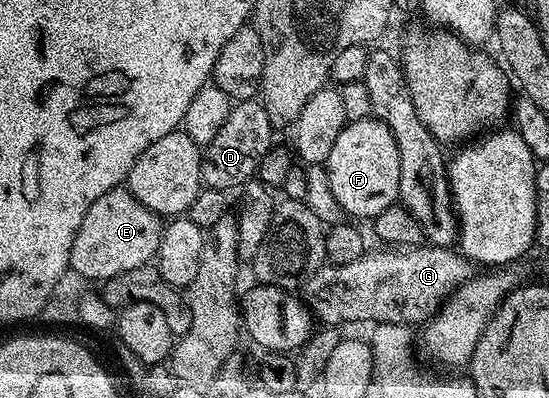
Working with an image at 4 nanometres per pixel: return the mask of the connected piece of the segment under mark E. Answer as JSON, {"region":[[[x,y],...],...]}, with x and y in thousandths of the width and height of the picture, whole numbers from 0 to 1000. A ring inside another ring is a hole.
{"region":[[[217,467],[184,490],[148,550],[146,573],[129,603],[124,668],[149,698],[197,709],[213,688],[275,661],[286,646],[297,550],[270,530],[253,495],[228,472]]]}

